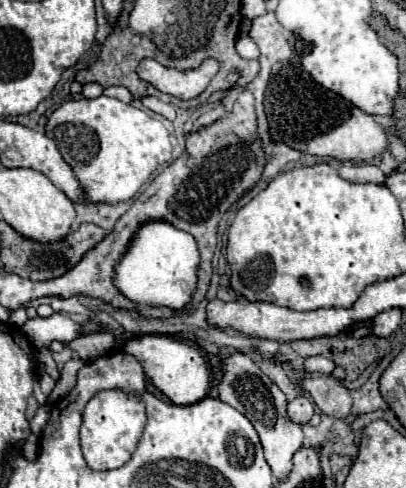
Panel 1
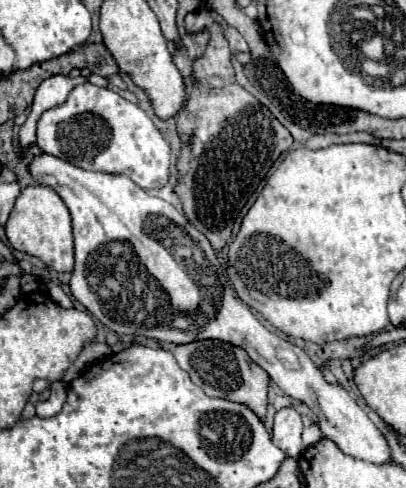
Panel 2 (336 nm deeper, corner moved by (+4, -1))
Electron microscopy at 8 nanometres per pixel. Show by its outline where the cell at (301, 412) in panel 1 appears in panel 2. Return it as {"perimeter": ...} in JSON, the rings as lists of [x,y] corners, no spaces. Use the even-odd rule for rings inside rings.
{"perimeter":[[[282,408],[276,412],[274,416],[274,432],[272,432],[272,440],[274,444],[284,450],[284,454],[288,458],[300,458],[300,454],[304,452],[302,440],[302,418],[294,408]]]}

